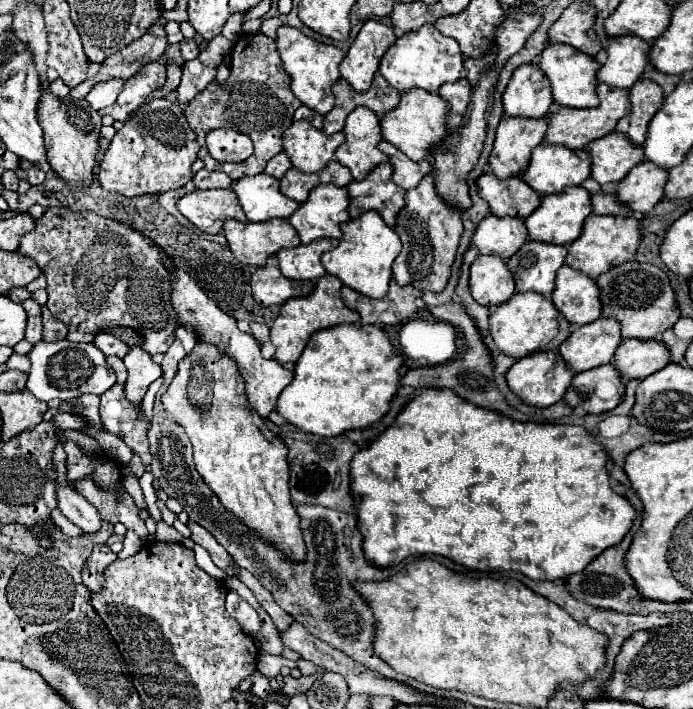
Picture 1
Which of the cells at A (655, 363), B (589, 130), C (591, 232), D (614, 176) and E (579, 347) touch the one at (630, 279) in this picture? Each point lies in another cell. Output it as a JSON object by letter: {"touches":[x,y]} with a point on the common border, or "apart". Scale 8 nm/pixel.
{"A":{"touches":[641,338]},"B":"apart","C":{"touches":[614,265]},"D":"apart","E":{"touches":[617,320]}}

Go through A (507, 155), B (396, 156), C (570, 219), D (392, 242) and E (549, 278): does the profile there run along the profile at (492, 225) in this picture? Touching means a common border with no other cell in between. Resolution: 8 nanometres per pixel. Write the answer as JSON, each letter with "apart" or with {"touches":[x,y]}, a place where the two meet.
{"A":"apart","B":"apart","C":{"touches":[527,229]},"D":"apart","E":{"touches":[516,250]}}

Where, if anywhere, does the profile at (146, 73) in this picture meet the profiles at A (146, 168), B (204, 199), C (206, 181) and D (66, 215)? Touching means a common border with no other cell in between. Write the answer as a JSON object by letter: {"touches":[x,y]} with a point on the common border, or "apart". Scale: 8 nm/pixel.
{"A":{"touches":[134,110]},"B":"apart","C":"apart","D":"apart"}

